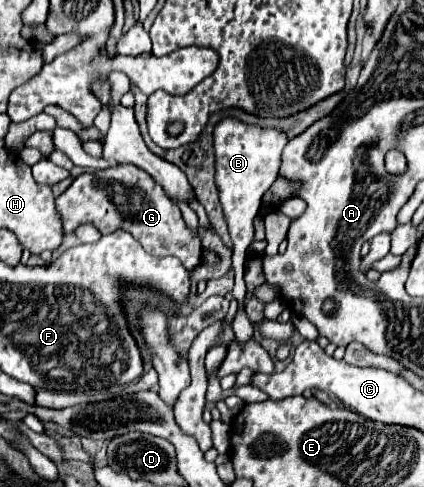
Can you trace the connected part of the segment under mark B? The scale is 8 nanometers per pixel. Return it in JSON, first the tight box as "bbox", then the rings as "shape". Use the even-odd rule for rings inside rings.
{"bbox":[213,116,289,340],"shape":[[[225,116],[213,128],[213,148],[215,148],[215,184],[219,190],[219,200],[229,226],[233,242],[233,272],[235,288],[233,296],[238,300],[238,310],[233,320],[235,340],[249,340],[253,337],[254,327],[248,320],[242,305],[245,300],[245,252],[253,242],[253,218],[261,208],[261,198],[269,186],[277,180],[281,168],[281,154],[289,142],[287,134],[279,128],[261,128],[257,124],[245,124],[233,116]]]}

